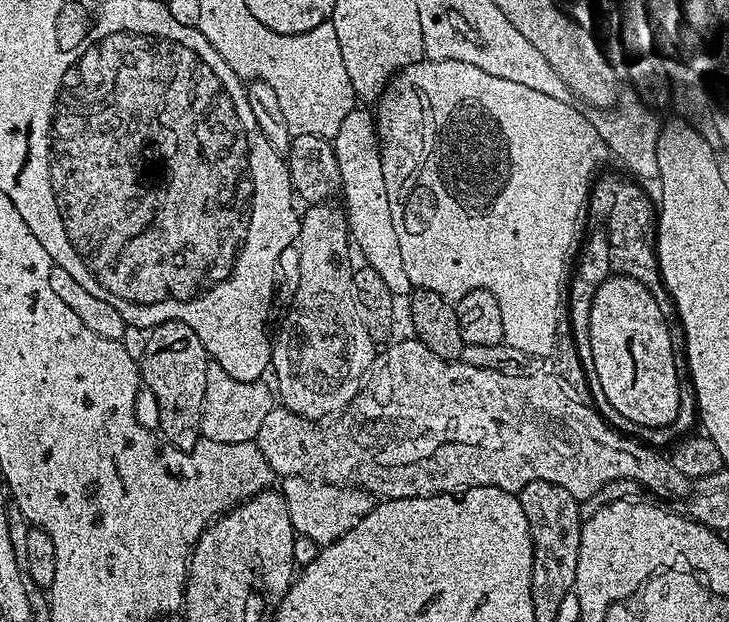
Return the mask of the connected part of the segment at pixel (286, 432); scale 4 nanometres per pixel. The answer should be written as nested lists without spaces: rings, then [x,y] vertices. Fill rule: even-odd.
[[[409,338],[409,340],[400,340],[397,344],[389,343],[384,353],[377,355],[375,359],[373,359],[371,368],[368,369],[368,375],[363,384],[360,386],[360,393],[356,395],[352,401],[349,402],[348,407],[344,409],[343,412],[339,413],[338,419],[335,422],[337,424],[329,423],[325,426],[323,423],[317,422],[315,420],[304,420],[298,414],[294,414],[290,411],[289,408],[283,406],[274,406],[270,410],[270,414],[266,414],[266,419],[262,422],[262,430],[258,430],[258,434],[255,438],[255,443],[262,450],[262,454],[266,458],[266,462],[270,462],[270,466],[272,467],[273,473],[277,477],[283,478],[286,476],[307,476],[311,479],[321,481],[325,484],[339,484],[341,486],[347,486],[350,488],[361,488],[364,492],[372,493],[373,497],[383,498],[384,500],[397,500],[398,498],[418,498],[419,496],[447,496],[449,494],[459,494],[461,492],[465,492],[468,488],[477,488],[478,486],[494,486],[495,488],[501,488],[502,490],[506,490],[507,492],[515,492],[519,494],[521,490],[523,490],[526,486],[530,486],[530,482],[538,482],[541,480],[542,482],[554,482],[554,486],[563,486],[564,489],[570,490],[570,494],[574,494],[574,498],[576,500],[582,501],[586,498],[590,498],[594,494],[598,494],[602,490],[602,486],[606,486],[607,484],[612,484],[616,480],[633,480],[635,484],[637,484],[641,489],[649,488],[652,492],[657,492],[660,496],[684,496],[687,497],[690,492],[690,482],[686,479],[682,474],[678,474],[678,470],[674,470],[674,466],[672,465],[671,459],[667,455],[664,456],[663,451],[653,450],[649,445],[633,438],[631,435],[628,436],[619,436],[618,433],[615,432],[614,429],[611,428],[610,425],[607,424],[606,421],[603,420],[602,417],[599,416],[597,409],[595,407],[589,406],[585,401],[577,400],[575,396],[572,395],[572,392],[564,387],[563,380],[560,379],[559,376],[555,374],[549,374],[549,376],[540,376],[541,374],[533,374],[531,376],[511,376],[510,374],[498,374],[498,370],[482,370],[478,366],[470,366],[469,364],[465,364],[463,362],[457,362],[455,360],[443,360],[442,358],[438,358],[438,354],[434,354],[430,350],[426,350],[426,346],[423,344],[421,340],[417,340],[415,338]]]

